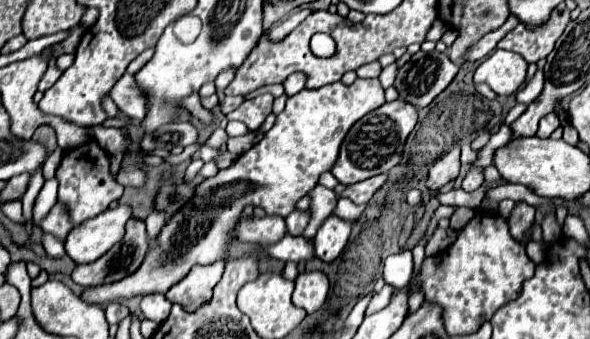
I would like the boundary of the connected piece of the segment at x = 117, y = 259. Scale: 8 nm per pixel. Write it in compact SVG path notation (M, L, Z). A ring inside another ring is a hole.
M131 217L127 223L127 235L121 243L115 243L103 257L93 263L77 265L71 279L81 287L93 287L103 283L115 283L131 275L145 257L149 237L145 233L145 221Z

